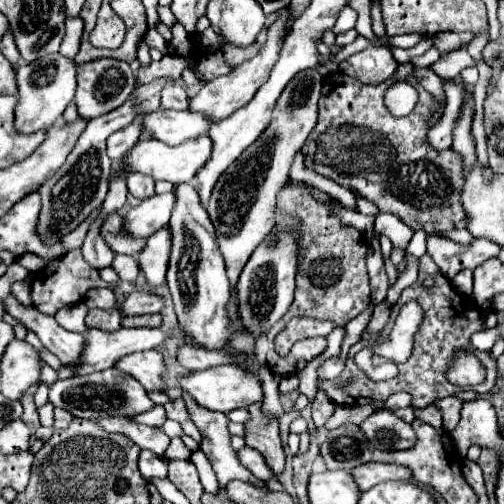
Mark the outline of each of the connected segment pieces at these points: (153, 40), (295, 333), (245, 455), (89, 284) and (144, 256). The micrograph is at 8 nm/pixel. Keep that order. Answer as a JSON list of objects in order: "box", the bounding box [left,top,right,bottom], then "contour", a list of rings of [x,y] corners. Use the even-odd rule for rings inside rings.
[{"box":[145,29,168,55],"contour":[[[150,29],[146,33],[145,37],[146,37],[147,44],[150,48],[154,47],[158,49],[163,55],[168,54],[167,47],[165,46],[166,41],[156,29]]]},{"box":[274,317,336,357],"contour":[[[296,317],[296,319],[290,319],[288,325],[278,333],[276,341],[274,341],[274,347],[276,347],[276,353],[280,357],[286,357],[290,347],[300,341],[300,339],[306,339],[306,337],[316,337],[316,335],[328,335],[328,331],[332,331],[336,325],[332,321],[318,321],[318,319],[312,319],[312,317]]]},{"box":[238,447,274,481],"contour":[[[242,447],[242,449],[238,451],[238,457],[240,457],[242,465],[244,465],[246,469],[250,469],[258,479],[268,481],[268,479],[274,477],[272,471],[268,471],[268,467],[266,467],[266,463],[264,463],[264,457],[262,457],[258,451],[252,451],[250,447]]]},{"box":[32,249,118,315],"contour":[[[70,249],[60,263],[56,263],[54,267],[48,267],[46,273],[38,273],[38,277],[34,277],[32,281],[32,301],[36,305],[38,311],[46,313],[46,315],[54,315],[62,305],[74,305],[80,303],[86,297],[88,289],[94,287],[106,287],[116,291],[118,283],[106,283],[98,277],[98,271],[90,271],[90,265],[82,265],[82,253],[80,249]]]},{"box":[138,229,170,287],"contour":[[[168,229],[156,231],[152,237],[148,237],[148,245],[138,257],[140,269],[146,275],[146,281],[156,287],[166,279],[166,267],[168,267],[168,251],[170,251],[170,239]]]}]

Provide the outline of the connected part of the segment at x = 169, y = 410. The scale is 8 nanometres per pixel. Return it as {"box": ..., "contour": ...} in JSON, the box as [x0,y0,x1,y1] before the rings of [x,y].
{"box":[164,397,190,421],"contour":[[[181,397],[173,399],[170,403],[164,405],[164,409],[166,411],[166,417],[170,420],[184,421],[184,419],[190,419],[188,413],[186,413],[186,409],[184,409],[184,401],[182,401]]]}

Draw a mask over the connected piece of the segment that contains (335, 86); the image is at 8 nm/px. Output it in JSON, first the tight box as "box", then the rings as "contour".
{"box":[302,73,468,235],"contour":[[[342,73],[326,75],[322,85],[318,123],[308,135],[302,153],[306,167],[334,179],[342,187],[356,189],[366,199],[374,201],[380,211],[396,215],[414,231],[422,229],[430,235],[444,235],[452,229],[462,229],[468,225],[468,215],[464,215],[460,205],[460,191],[464,187],[464,163],[460,163],[460,155],[456,155],[452,147],[446,151],[438,151],[428,143],[428,117],[438,105],[436,99],[420,85],[416,89],[420,91],[420,97],[414,111],[406,117],[394,117],[384,105],[386,83],[362,85],[360,81]]]}

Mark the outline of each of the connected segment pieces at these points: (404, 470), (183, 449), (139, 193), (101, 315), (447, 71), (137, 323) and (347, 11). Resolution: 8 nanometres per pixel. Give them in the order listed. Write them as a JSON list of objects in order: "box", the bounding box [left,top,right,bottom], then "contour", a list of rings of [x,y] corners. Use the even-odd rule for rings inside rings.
[{"box":[352,463,412,491],"contour":[[[366,463],[352,469],[352,477],[360,491],[368,491],[370,487],[396,479],[396,481],[410,481],[412,471],[404,465],[388,465],[388,463]]]},{"box":[165,438,192,460],"contour":[[[172,438],[168,449],[165,451],[165,459],[168,460],[188,460],[192,452],[185,446],[183,441],[179,438]]]},{"box":[128,171,154,199],"contour":[[[132,171],[128,175],[128,191],[138,199],[148,199],[154,195],[154,179],[150,175],[140,175]]]},{"box":[86,309,120,331],"contour":[[[90,309],[86,315],[86,327],[98,327],[102,331],[116,331],[120,327],[120,313],[116,309]]]},{"box":[430,47,476,79],"contour":[[[460,47],[444,53],[436,63],[430,65],[430,69],[434,69],[434,73],[440,75],[442,79],[456,79],[464,67],[472,67],[472,65],[476,65],[476,61],[468,55],[466,47]]]},{"box":[122,313,162,327],"contour":[[[160,313],[154,315],[138,315],[138,317],[124,317],[122,327],[160,327],[162,317]]]},{"box":[332,7,358,33],"contour":[[[344,7],[344,9],[342,9],[342,15],[338,17],[338,23],[334,25],[332,31],[344,33],[344,31],[348,31],[348,29],[354,29],[354,25],[356,25],[356,17],[358,17],[358,13],[356,13],[352,7]]]}]

